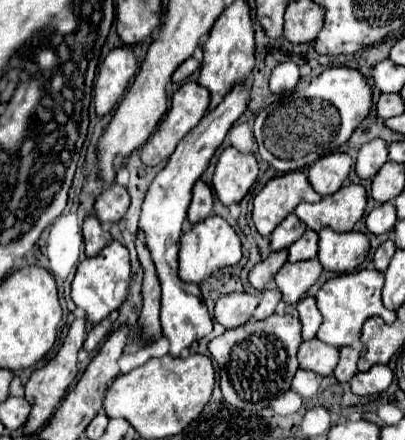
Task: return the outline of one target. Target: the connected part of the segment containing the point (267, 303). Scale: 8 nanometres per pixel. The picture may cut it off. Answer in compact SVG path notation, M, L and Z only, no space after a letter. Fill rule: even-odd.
M266 289L266 291L262 293L262 297L260 297L260 305L258 305L256 311L254 311L254 319L260 321L260 319L270 317L270 315L274 313L276 305L280 303L280 297L282 297L280 289Z

